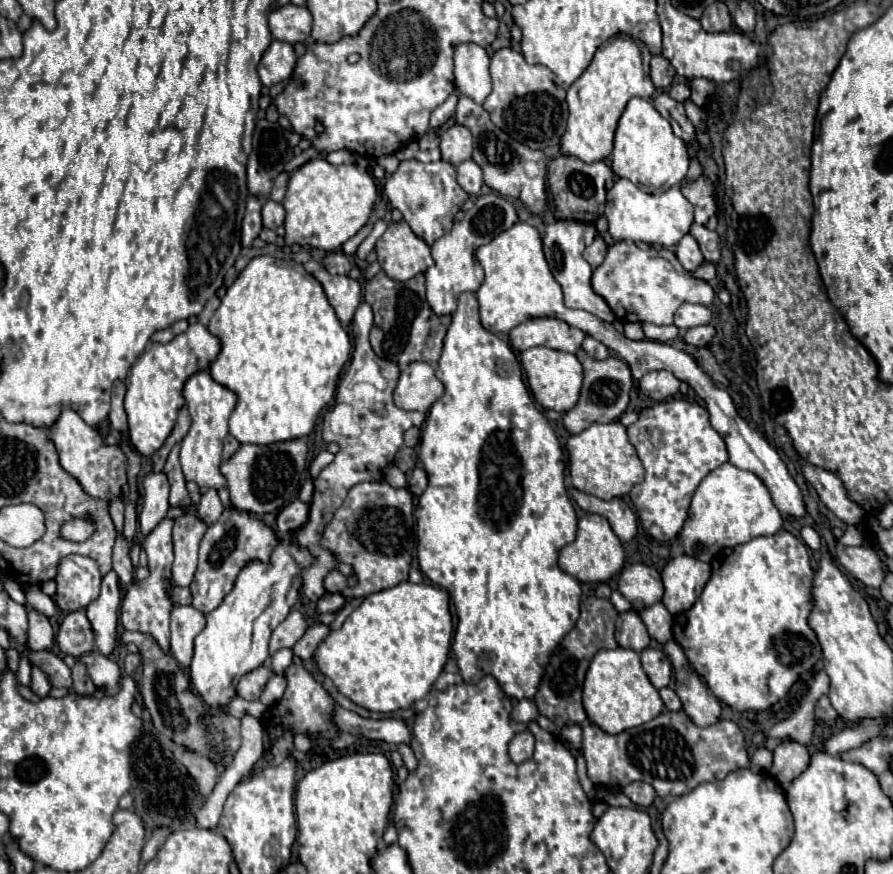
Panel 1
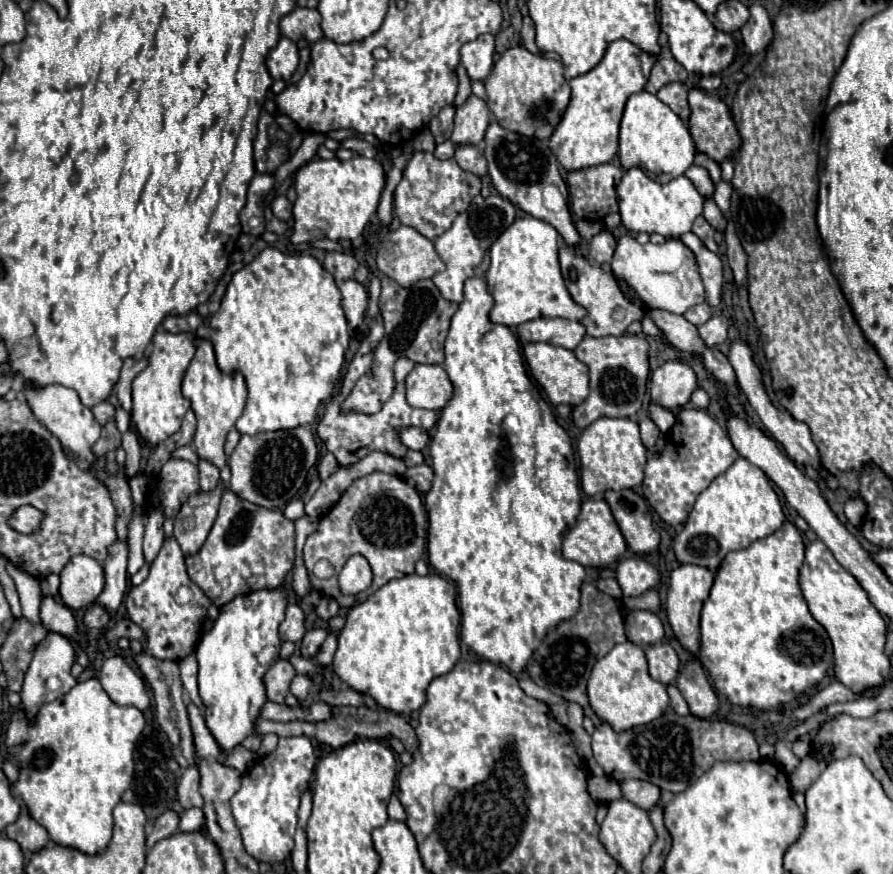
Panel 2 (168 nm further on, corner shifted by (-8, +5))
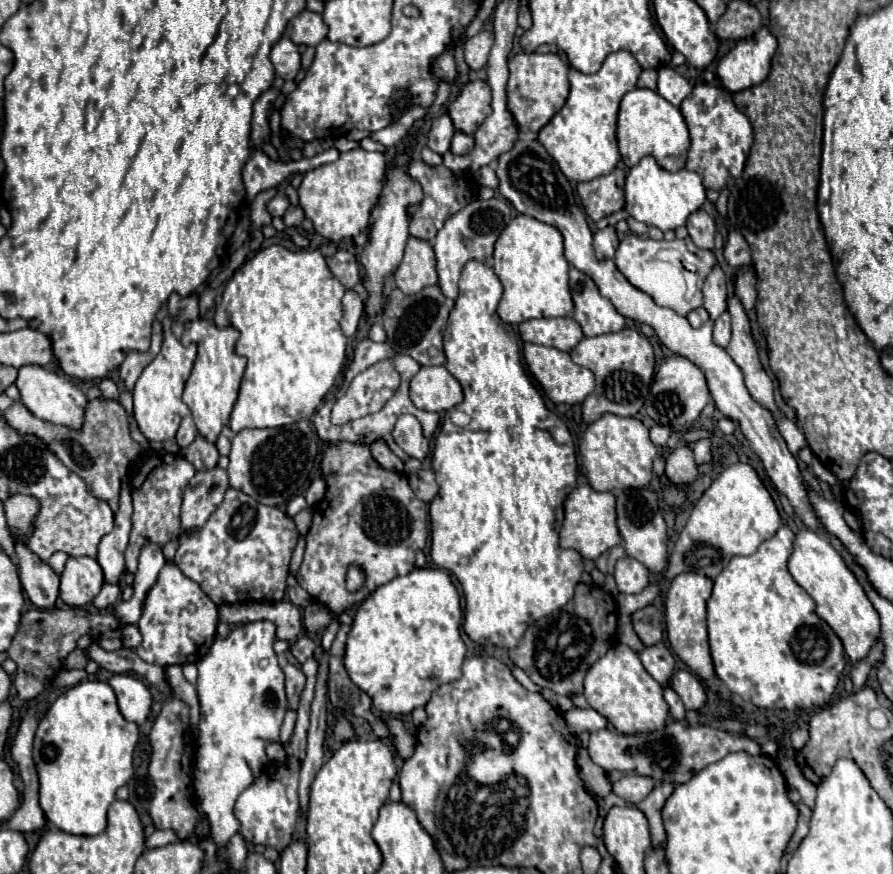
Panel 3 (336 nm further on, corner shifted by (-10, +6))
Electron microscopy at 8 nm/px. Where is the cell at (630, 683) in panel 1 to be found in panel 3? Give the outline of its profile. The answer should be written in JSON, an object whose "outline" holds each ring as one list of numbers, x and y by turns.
{"outline":[[627,644,613,646,589,668,585,676,585,698,589,706,605,716,621,734,651,732,655,728,663,728,669,714,663,688,647,674,639,654]]}

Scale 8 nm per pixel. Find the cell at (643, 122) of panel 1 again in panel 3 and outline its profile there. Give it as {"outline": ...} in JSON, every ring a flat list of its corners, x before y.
{"outline":[[635,88,623,96,617,122,617,142,625,166,635,166,641,158,653,156,657,164,669,172,685,168,689,152,689,132,683,114,679,112,679,108,675,108,649,88]]}

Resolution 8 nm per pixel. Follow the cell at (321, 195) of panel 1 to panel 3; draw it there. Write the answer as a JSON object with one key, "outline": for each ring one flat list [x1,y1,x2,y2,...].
{"outline":[[361,146,343,152,339,160,331,164,323,164,315,170,305,172,297,192,299,192,299,204,305,216,313,222,315,232,333,242,355,238,359,232,363,232,369,226,371,210,375,208,381,196,385,172,387,172,385,154,367,152]]}

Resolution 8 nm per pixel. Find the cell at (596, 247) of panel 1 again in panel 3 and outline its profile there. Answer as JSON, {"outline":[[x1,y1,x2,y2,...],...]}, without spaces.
{"outline":[[607,226,607,228,595,232,593,248,595,248,595,254,599,258,613,258,617,246,619,246,619,238,617,238,613,226]]}

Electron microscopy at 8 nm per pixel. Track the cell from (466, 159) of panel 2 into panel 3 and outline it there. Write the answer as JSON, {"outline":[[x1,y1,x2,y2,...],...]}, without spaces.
{"outline":[[455,132,453,142,451,142,451,152,463,156,463,154,469,154,473,148,475,148,473,136,467,136,467,134,463,134,463,132]]}

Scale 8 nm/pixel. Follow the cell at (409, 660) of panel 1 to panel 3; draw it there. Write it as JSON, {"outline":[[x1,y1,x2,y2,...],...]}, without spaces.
{"outline":[[415,568,407,576,379,586,359,608,351,624,345,644,343,664,351,680,371,698,373,706,383,714,405,716,425,706,439,684,457,680,465,660,465,644,461,640,461,596,449,574,439,568]]}

